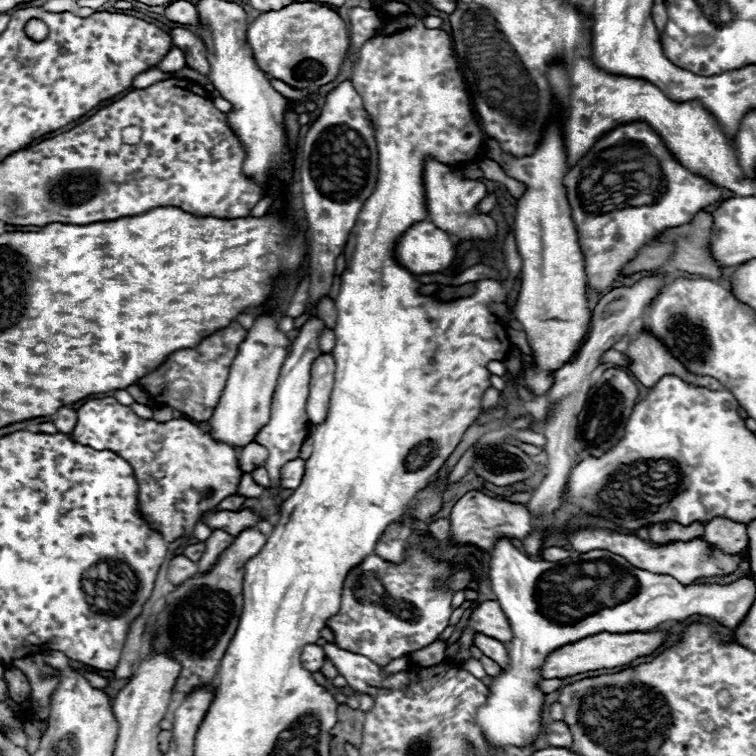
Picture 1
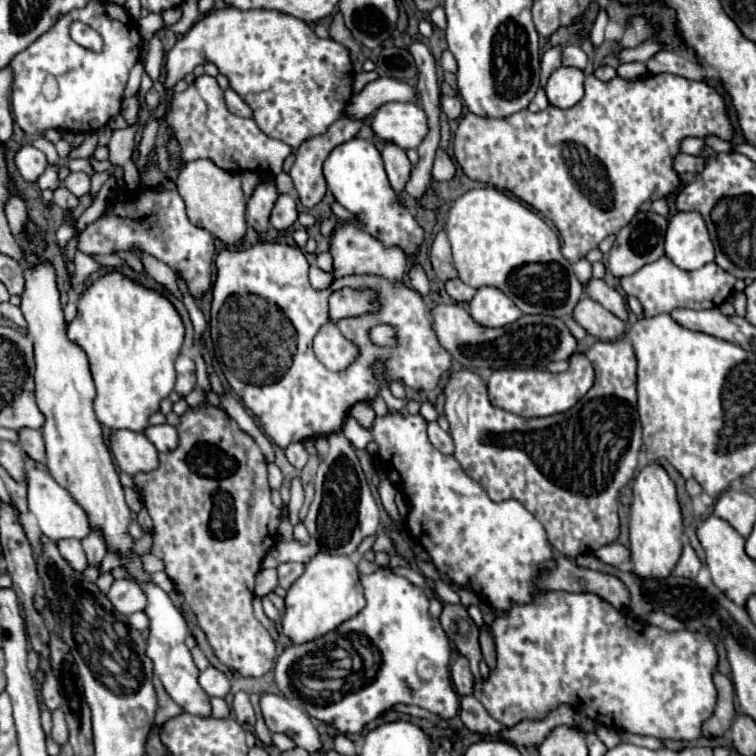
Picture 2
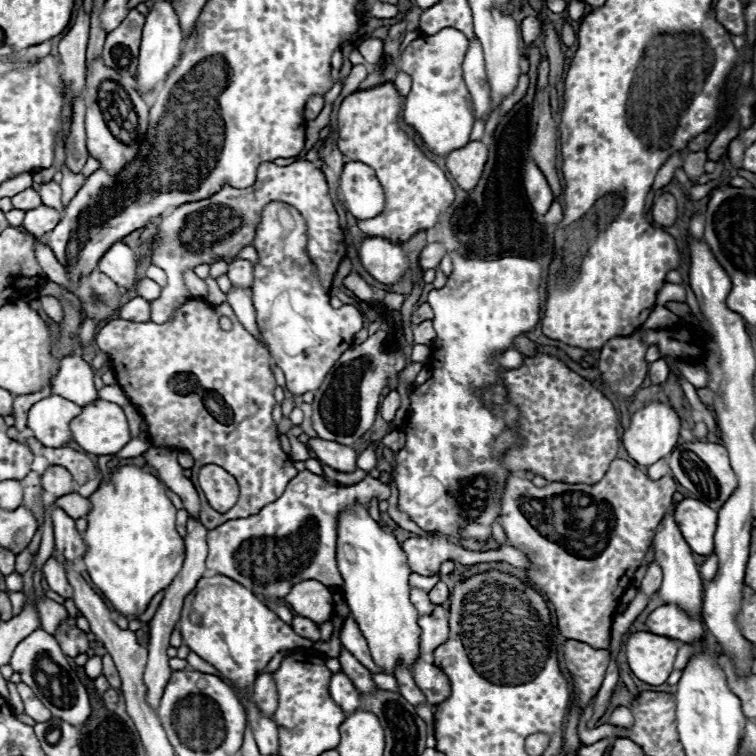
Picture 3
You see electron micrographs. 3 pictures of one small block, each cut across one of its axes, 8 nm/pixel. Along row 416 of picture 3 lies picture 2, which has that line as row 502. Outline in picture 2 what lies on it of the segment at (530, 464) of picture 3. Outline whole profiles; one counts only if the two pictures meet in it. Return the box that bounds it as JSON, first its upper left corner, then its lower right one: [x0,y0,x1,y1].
[444,338,642,558]

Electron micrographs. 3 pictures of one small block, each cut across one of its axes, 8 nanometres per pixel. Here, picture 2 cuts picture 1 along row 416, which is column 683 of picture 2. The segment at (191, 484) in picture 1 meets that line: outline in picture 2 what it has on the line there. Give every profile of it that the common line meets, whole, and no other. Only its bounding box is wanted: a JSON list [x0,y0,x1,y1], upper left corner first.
[454,74,734,262]

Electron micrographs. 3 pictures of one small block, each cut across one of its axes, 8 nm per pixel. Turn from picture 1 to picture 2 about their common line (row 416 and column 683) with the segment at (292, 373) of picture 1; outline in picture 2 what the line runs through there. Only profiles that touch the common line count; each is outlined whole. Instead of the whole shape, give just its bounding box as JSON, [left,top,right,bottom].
[622,256,736,316]

